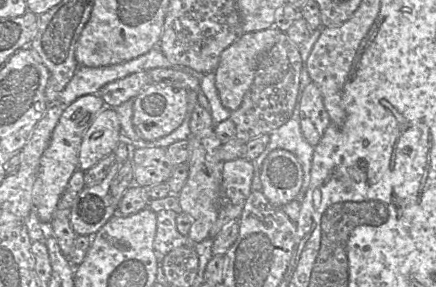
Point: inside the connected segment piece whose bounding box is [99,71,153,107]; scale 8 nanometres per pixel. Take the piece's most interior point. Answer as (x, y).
(115, 93)

